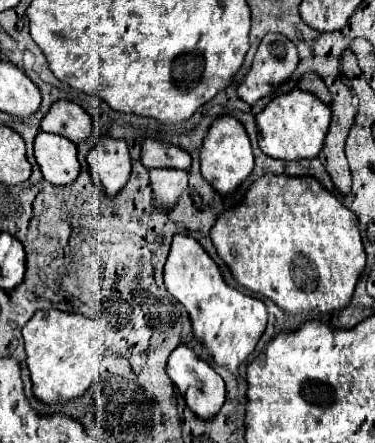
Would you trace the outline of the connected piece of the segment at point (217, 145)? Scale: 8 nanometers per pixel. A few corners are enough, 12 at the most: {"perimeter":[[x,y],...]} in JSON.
{"perimeter":[[215,120],[201,150],[203,178],[225,194],[253,172],[243,124]]}

